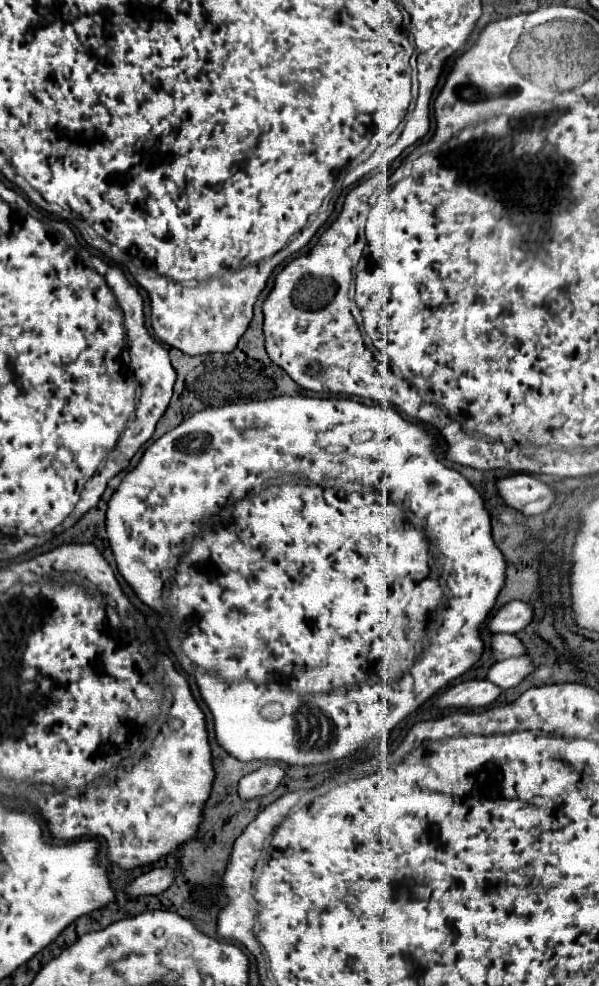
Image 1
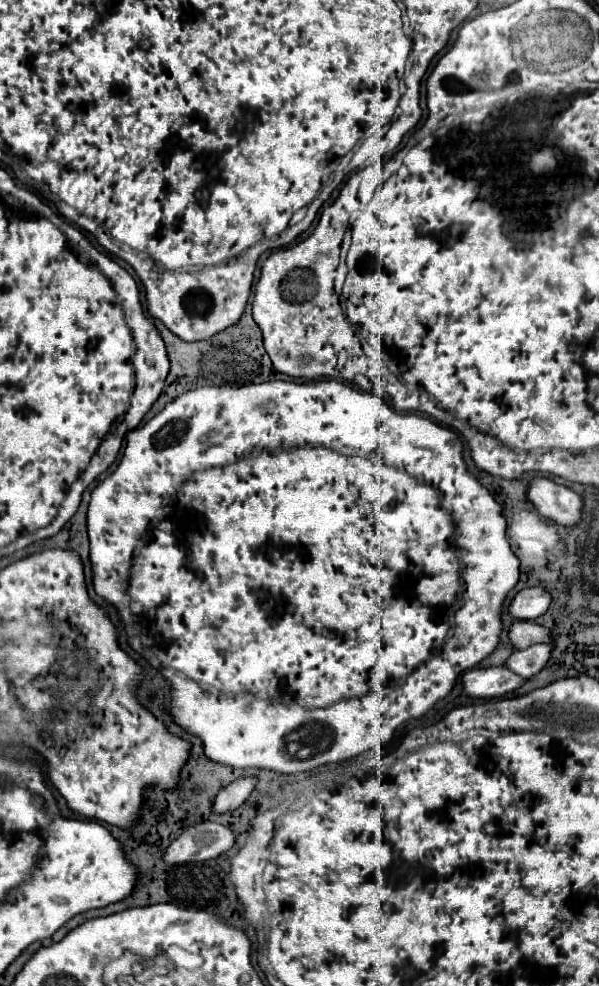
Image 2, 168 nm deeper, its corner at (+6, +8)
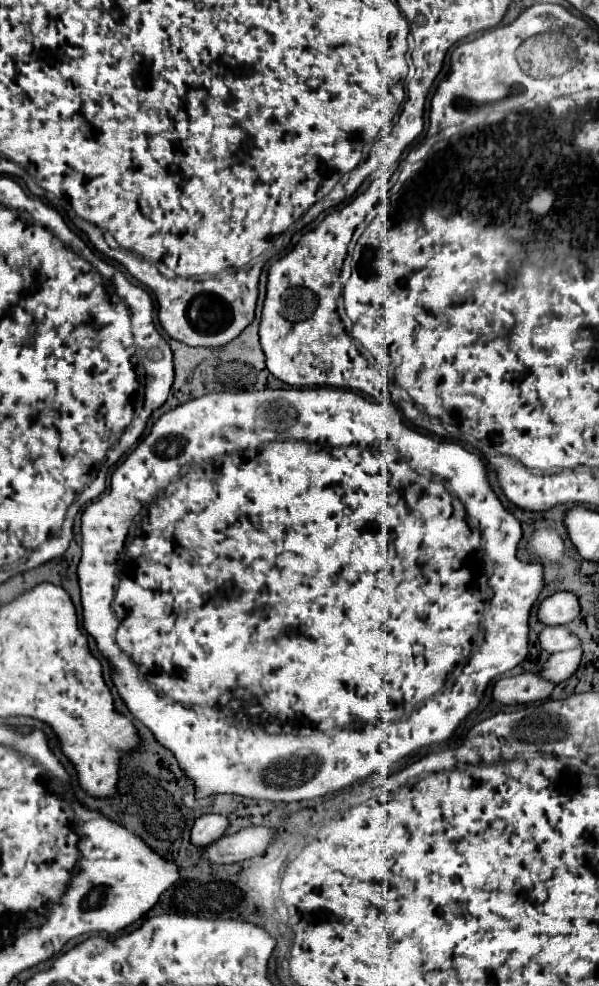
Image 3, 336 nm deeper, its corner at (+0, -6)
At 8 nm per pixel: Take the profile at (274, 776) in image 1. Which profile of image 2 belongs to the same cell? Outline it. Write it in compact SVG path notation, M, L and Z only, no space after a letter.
M240 778L218 792L218 796L212 802L212 814L224 814L236 810L252 792L256 780L254 778Z

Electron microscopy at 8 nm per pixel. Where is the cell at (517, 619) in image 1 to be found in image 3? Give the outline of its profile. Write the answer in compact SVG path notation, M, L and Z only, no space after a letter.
M556 592L548 596L538 608L538 620L546 626L560 626L572 622L580 612L578 598L572 592Z

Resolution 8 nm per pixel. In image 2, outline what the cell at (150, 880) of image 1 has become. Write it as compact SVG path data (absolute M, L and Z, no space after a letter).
M198 822L184 830L166 850L164 860L168 864L204 862L230 850L236 842L236 832L230 826L218 822Z

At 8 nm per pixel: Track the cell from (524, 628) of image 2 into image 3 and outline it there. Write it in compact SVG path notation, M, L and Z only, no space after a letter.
M564 626L544 628L540 632L538 640L540 640L540 648L550 652L550 654L552 652L562 652L562 650L572 650L572 648L576 648L580 644L580 640L574 634L570 634Z

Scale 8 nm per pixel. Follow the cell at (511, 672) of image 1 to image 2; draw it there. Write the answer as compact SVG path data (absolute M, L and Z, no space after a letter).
M534 644L534 646L526 648L526 650L516 650L508 658L506 666L510 670L514 670L516 674L530 678L530 676L538 674L546 666L546 662L550 660L552 650L554 650L554 644Z

